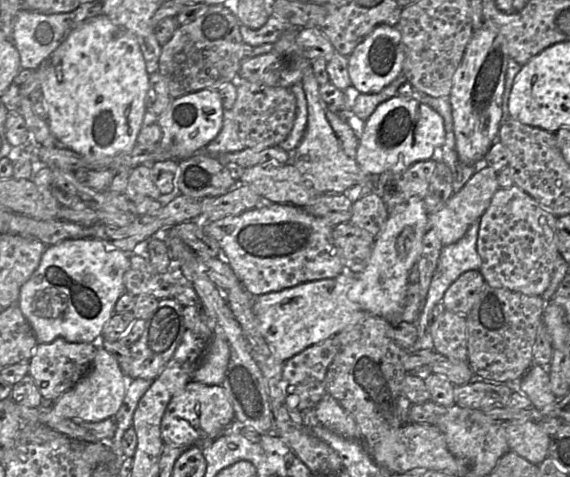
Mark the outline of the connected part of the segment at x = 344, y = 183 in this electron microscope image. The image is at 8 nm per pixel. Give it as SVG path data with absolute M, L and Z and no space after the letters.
M311 62L304 70L302 84L308 101L308 122L301 142L292 152L292 163L311 182L313 188L322 194L344 193L347 189L361 184L366 179L374 180L376 185L376 179L379 175L366 175L357 163L357 149L362 134L362 125L359 123L356 126L349 124L345 118L340 114L334 113L328 107L321 97L320 84L313 72Z

